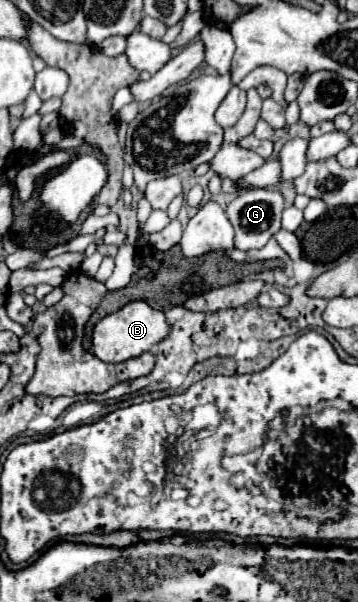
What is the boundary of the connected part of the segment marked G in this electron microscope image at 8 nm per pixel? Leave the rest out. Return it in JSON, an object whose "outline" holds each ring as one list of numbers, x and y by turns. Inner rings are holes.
{"outline":[[254,188,240,192,226,208,226,216,234,226,236,232,236,248,250,250,250,248,262,248,278,230,280,230,280,216,284,210,284,198,278,192]]}

